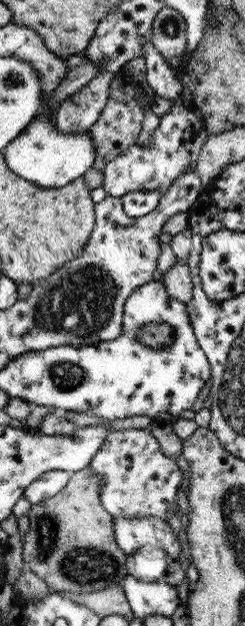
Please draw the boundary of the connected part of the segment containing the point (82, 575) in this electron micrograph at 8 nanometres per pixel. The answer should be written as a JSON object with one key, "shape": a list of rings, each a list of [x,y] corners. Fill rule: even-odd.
{"shape":[[[91,468],[80,469],[72,474],[60,493],[43,503],[31,505],[28,511],[29,530],[25,534],[22,559],[26,569],[38,575],[52,589],[65,592],[89,593],[95,590],[122,585],[127,577],[128,555],[115,541],[114,517],[107,513],[100,501],[101,476],[93,474]]]}

